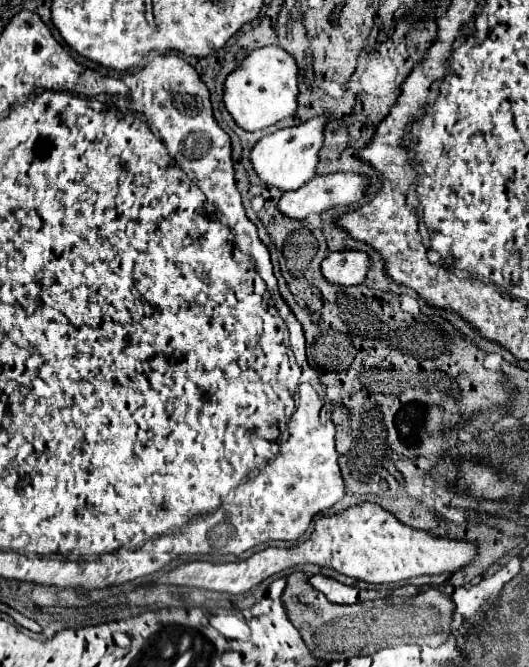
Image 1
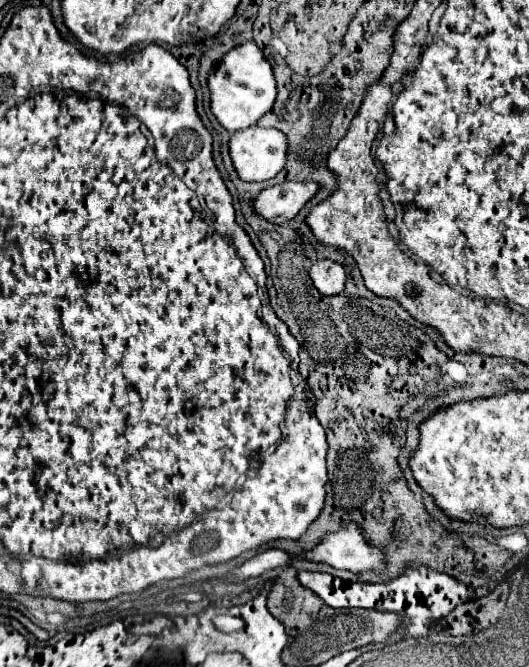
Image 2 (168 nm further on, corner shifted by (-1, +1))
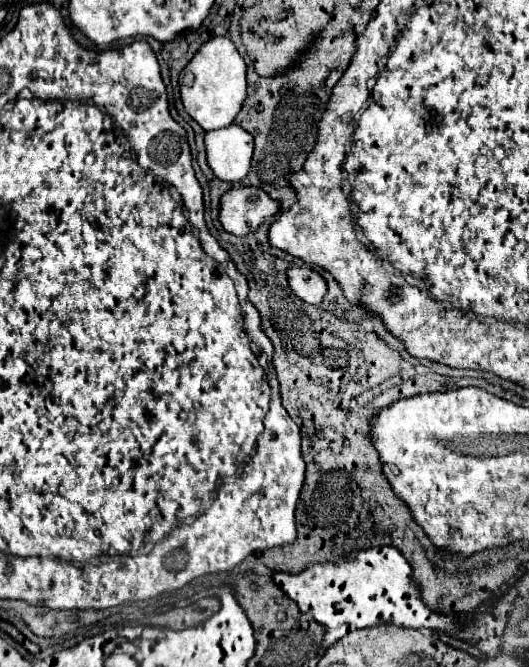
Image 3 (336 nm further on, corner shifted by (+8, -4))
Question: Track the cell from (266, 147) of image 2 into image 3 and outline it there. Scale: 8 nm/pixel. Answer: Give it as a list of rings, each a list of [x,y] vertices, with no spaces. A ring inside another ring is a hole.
[[[239,125],[205,133],[207,163],[221,181],[239,183],[251,171],[253,135]]]

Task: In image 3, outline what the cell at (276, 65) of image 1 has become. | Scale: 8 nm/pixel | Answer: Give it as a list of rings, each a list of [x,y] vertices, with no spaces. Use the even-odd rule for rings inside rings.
[[[215,37],[201,45],[189,61],[187,71],[195,75],[193,85],[181,87],[181,99],[187,113],[205,129],[215,131],[233,125],[247,99],[247,65],[229,37]]]

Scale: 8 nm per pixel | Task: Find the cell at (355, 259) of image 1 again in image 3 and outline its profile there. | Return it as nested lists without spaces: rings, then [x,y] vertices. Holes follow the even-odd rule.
[[[293,267],[293,269],[289,269],[287,279],[289,279],[293,293],[299,295],[303,301],[317,305],[317,307],[323,303],[323,297],[327,293],[327,283],[317,271]]]

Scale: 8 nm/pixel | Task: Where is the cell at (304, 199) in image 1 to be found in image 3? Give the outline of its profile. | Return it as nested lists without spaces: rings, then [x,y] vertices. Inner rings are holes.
[[[233,187],[221,197],[221,225],[225,231],[245,237],[255,233],[257,227],[265,221],[275,217],[281,211],[281,203],[275,201],[259,187]]]

